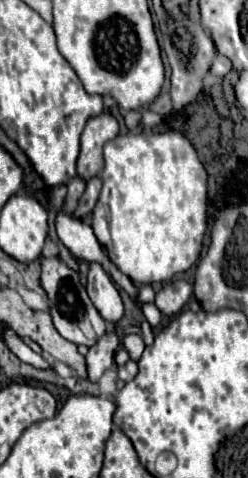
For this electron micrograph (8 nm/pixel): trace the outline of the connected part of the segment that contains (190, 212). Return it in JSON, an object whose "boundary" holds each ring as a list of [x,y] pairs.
{"boundary":[[[181,132],[123,134],[105,144],[105,168],[101,172],[103,188],[93,210],[93,230],[97,240],[107,248],[111,262],[135,284],[169,282],[173,276],[189,270],[201,254],[207,232],[207,176],[197,160],[197,150]]]}

